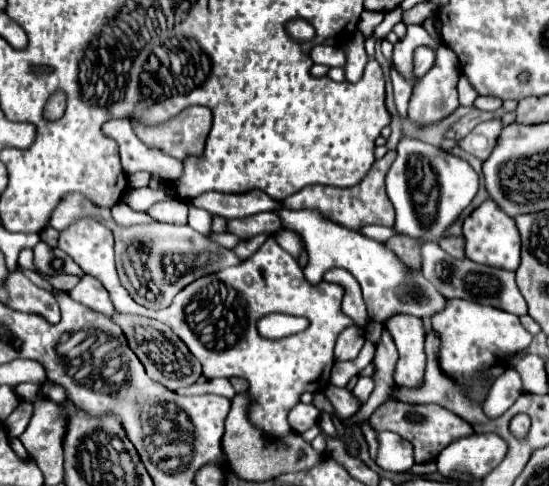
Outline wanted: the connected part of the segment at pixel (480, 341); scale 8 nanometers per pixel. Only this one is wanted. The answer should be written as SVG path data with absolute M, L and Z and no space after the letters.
M449 300L445 310L433 316L431 320L433 330L441 334L441 368L445 374L469 382L471 390L469 396L475 400L485 400L489 386L483 386L477 376L491 368L493 364L505 362L513 352L525 350L531 342L531 334L521 326L515 314L493 306L481 306L471 300Z

